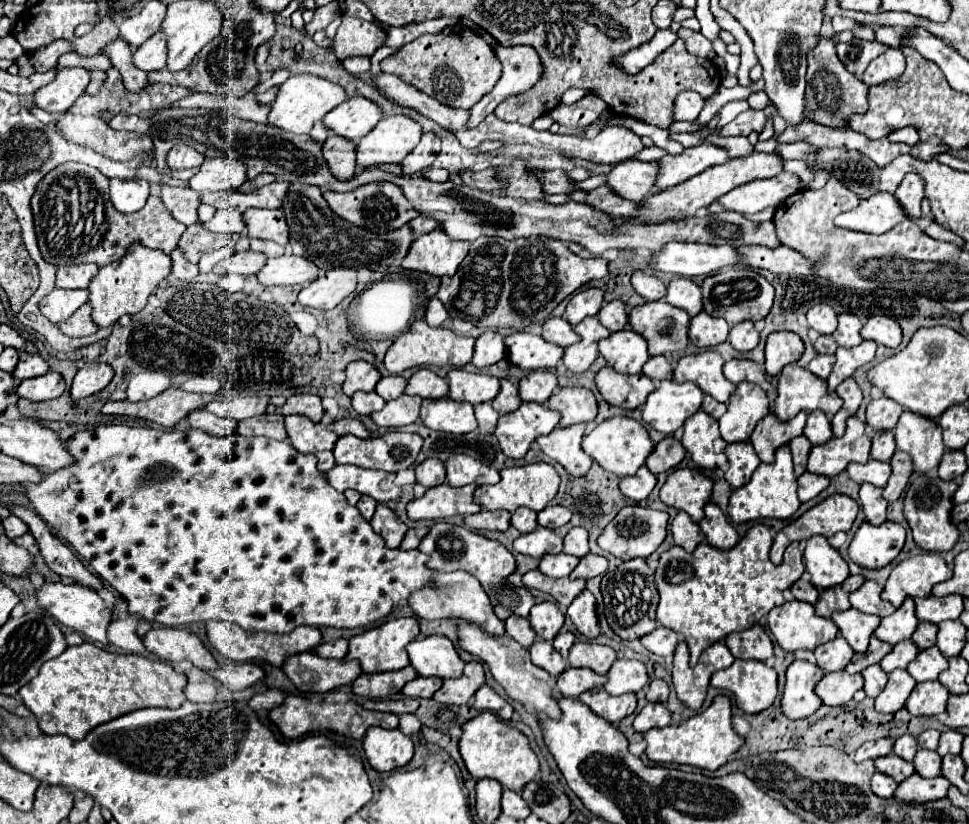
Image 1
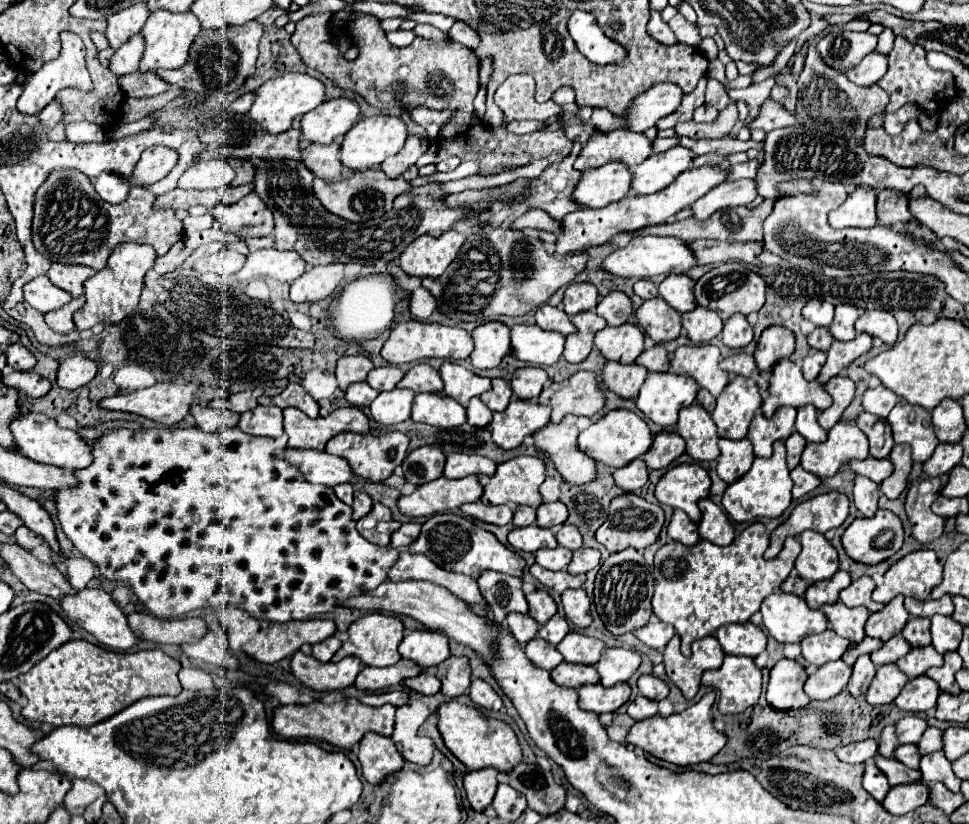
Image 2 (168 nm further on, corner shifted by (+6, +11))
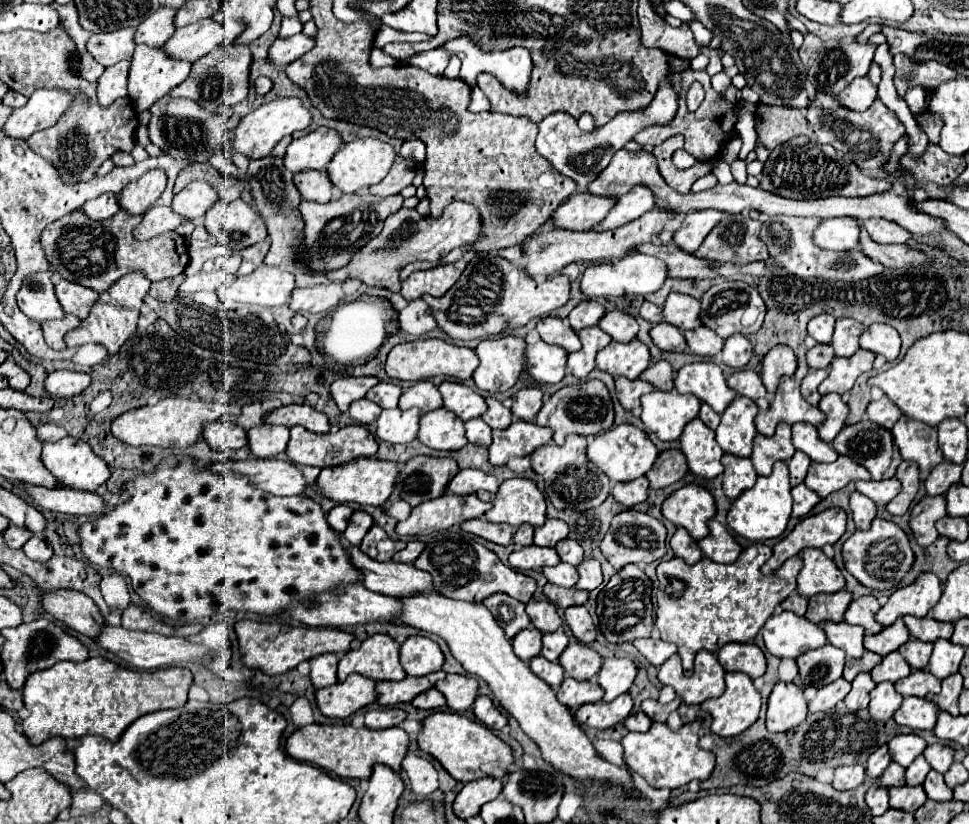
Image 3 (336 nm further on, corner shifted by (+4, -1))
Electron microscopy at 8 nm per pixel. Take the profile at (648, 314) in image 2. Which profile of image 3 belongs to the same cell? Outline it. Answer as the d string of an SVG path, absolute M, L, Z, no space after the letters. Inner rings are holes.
M667 322L655 324L651 328L651 338L661 350L667 350L667 352L685 352L685 348L687 348L683 332L679 332L675 326L671 326Z

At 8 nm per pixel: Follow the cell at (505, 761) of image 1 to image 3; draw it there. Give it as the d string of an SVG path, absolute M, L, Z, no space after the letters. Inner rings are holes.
M439 710L427 716L421 722L417 744L421 752L431 754L435 760L439 760L439 764L459 782L471 782L483 776L505 778L509 772L507 768L513 764L513 752L499 736L495 736L487 726L457 712Z

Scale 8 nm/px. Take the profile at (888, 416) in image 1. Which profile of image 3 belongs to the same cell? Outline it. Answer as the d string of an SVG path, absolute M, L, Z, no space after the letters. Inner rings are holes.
M883 396L881 400L871 402L867 406L867 416L869 416L871 422L875 422L875 424L887 428L887 430L891 430L893 424L903 416L903 412L887 396Z

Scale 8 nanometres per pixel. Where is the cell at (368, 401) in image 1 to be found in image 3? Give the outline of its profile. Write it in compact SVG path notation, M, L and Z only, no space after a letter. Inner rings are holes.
M363 398L363 400L357 400L355 404L351 404L349 414L357 424L365 426L365 424L371 424L371 422L375 422L379 418L381 408L375 402L369 402L367 398Z

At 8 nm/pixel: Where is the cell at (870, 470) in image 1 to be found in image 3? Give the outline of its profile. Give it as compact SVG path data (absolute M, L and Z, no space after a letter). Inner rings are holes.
M891 478L891 480L881 480L881 482L875 482L875 480L869 480L869 482L855 482L855 488L857 492L861 492L863 496L871 498L875 504L881 504L885 506L889 500L893 500L893 496L901 490L901 482L897 478Z

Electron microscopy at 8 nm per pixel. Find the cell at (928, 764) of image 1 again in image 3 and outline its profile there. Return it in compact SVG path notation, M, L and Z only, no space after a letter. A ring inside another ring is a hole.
M891 762L891 764L887 766L887 770L883 772L883 776L879 776L879 786L881 786L881 788L903 786L903 772L905 772L905 768L901 768L899 764Z

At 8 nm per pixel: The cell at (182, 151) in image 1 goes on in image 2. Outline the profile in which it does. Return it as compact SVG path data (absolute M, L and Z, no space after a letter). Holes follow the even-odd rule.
M165 146L147 148L141 154L141 160L137 162L137 168L133 172L133 184L147 186L161 180L177 164L177 160L179 154L173 148L165 148Z

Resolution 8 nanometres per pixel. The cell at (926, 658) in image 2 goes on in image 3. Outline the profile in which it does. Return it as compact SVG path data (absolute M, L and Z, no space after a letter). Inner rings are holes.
M923 670L923 672L911 672L911 676L907 676L907 678L903 678L903 680L899 680L897 684L895 684L895 690L903 696L903 698L909 698L909 696L925 696L925 694L929 694L929 692L933 692L933 694L937 694L939 692L939 688L941 688L941 682L939 680L935 680L933 676L931 676L931 672L927 672L927 670Z

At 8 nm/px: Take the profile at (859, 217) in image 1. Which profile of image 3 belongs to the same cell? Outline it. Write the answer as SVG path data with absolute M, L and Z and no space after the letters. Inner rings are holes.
M851 218L821 220L813 230L813 244L833 252L859 248L859 222Z

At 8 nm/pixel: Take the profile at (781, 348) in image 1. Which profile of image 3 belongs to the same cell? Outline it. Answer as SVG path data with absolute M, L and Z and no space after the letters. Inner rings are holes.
M775 346L761 362L761 380L767 392L775 392L781 376L793 376L797 370L797 358L791 348Z

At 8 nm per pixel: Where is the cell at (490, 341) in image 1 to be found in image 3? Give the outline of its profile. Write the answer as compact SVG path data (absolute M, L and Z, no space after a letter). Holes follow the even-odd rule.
M505 336L499 340L481 340L475 348L481 364L473 374L479 390L507 392L525 370L525 340Z

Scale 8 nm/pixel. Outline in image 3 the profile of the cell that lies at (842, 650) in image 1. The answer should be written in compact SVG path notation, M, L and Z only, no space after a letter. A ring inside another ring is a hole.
M825 644L817 650L809 650L797 658L799 678L803 686L815 686L815 688L823 688L841 678L843 664L845 664L845 652L831 644Z

